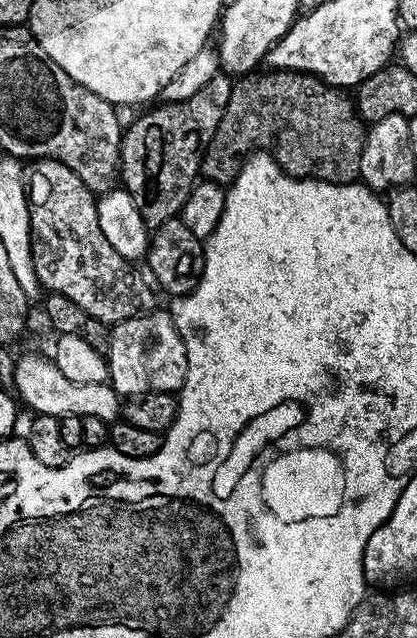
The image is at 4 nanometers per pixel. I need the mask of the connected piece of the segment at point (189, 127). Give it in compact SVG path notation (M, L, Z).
M219 72L190 99L158 105L158 110L153 110L150 114L142 113L129 129L122 133L119 178L120 181L121 178L125 181L122 182L124 189L128 190L134 204L138 206L139 215L149 228L162 226L167 220L180 215L187 196L198 181L205 150L215 136L215 128L219 128L219 120L223 120L223 112L231 100L234 85L234 79L229 74Z

